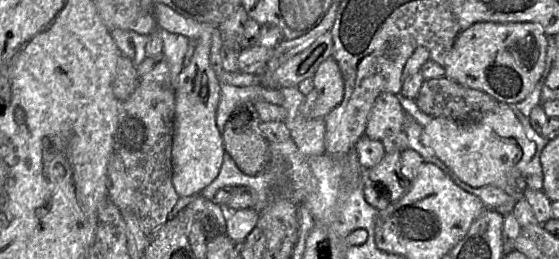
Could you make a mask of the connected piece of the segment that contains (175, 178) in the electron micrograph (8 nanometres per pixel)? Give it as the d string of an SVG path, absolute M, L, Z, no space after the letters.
M203 24L202 36L197 40L198 45L195 49L195 52L193 54L193 57L190 63L179 74L177 85L174 92L175 93L175 117L174 117L174 134L173 134L173 142L172 142L172 165L173 165L172 182L173 182L175 191L178 193L180 197L201 195L201 192L218 176L223 164L223 160L224 160L225 150L224 150L224 145L223 145L223 137L222 137L222 133L219 131L216 125L216 112L217 112L217 108L220 101L221 84L210 65L210 49L211 49L212 32L213 32L213 29L216 27L218 26L212 25L212 24Z

